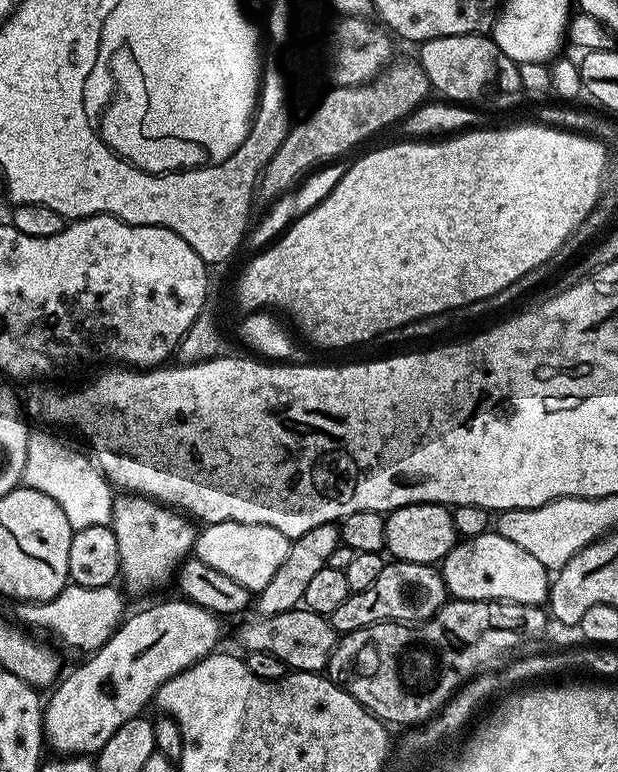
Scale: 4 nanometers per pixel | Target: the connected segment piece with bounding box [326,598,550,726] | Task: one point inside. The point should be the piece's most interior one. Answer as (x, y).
(404, 674)

